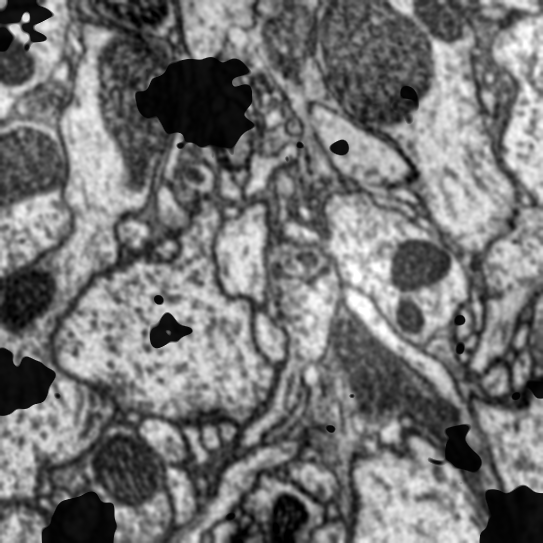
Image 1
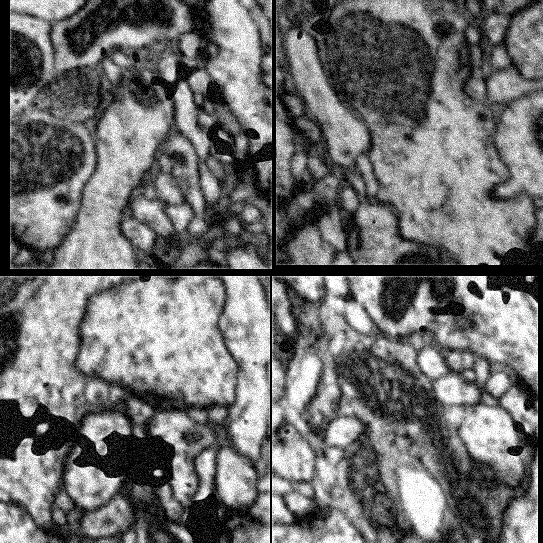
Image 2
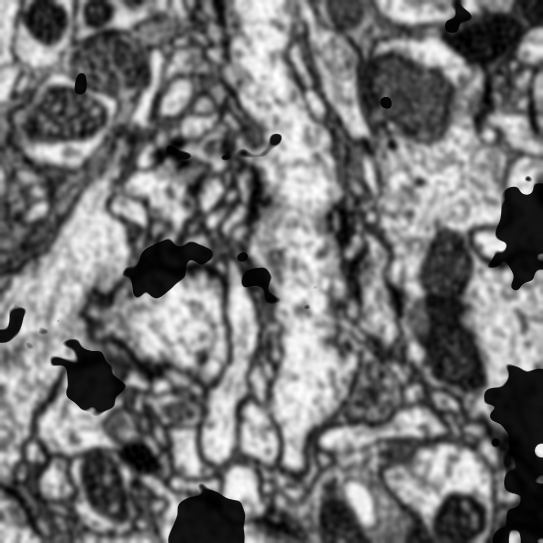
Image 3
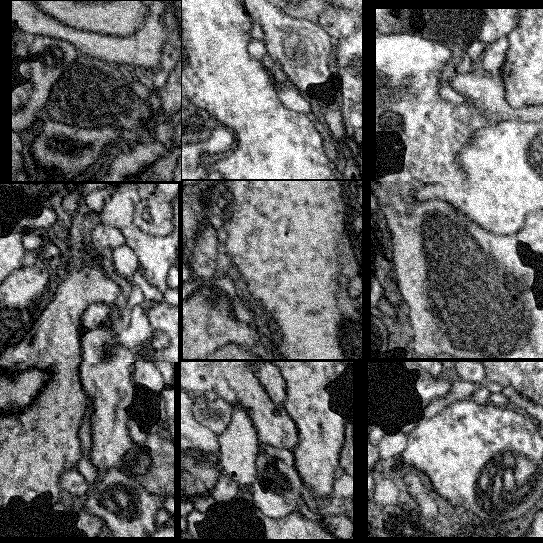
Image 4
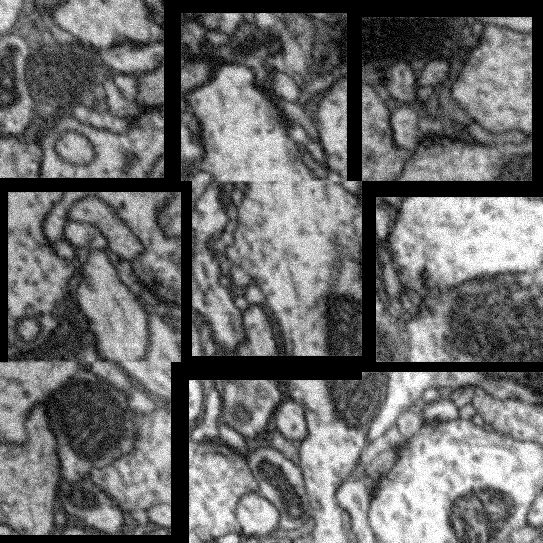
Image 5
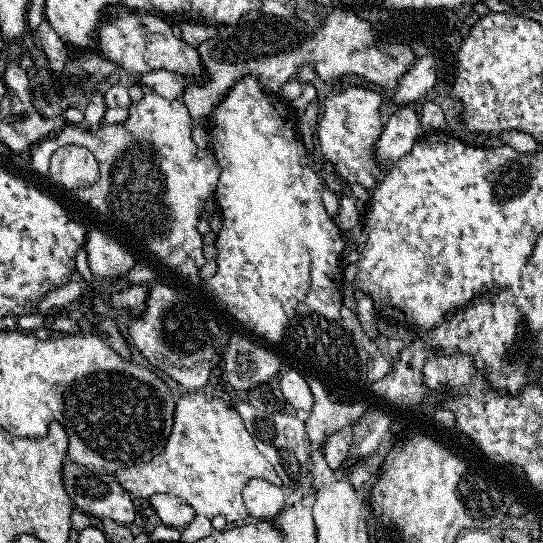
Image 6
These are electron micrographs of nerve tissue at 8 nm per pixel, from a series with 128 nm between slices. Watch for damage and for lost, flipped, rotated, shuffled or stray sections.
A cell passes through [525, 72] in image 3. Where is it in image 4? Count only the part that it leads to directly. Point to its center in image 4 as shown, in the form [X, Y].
[496, 54]

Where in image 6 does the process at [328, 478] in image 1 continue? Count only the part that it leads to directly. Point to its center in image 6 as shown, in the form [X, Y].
[152, 188]

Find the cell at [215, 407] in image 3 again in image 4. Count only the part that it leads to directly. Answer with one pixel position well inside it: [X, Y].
[239, 444]

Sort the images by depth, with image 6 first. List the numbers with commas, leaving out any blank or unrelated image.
6, 5, 4, 3, 2, 1

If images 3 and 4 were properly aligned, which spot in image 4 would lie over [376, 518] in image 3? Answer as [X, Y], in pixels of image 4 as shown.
[424, 488]

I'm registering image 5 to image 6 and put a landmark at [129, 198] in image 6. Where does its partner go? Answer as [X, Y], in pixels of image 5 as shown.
[127, 172]

